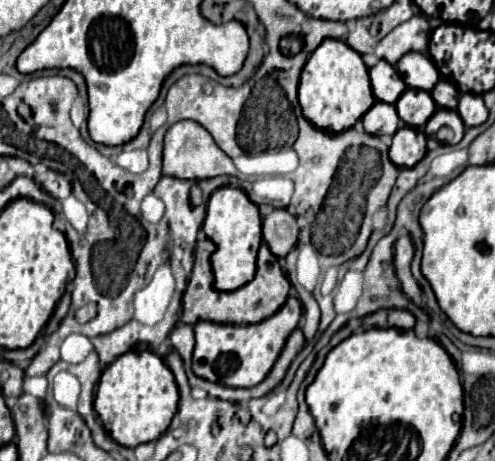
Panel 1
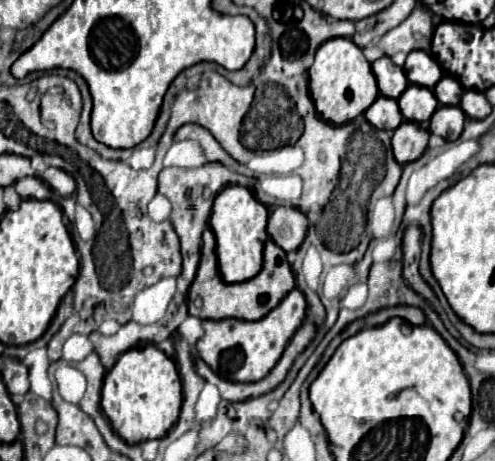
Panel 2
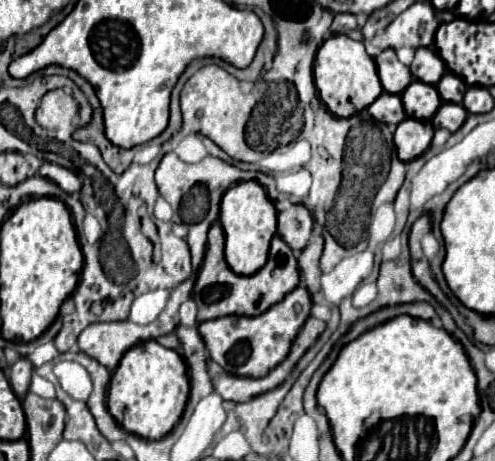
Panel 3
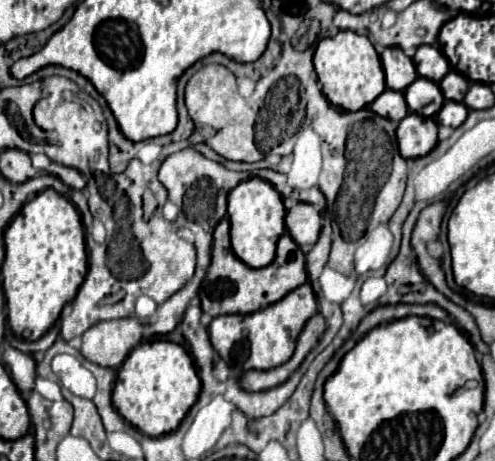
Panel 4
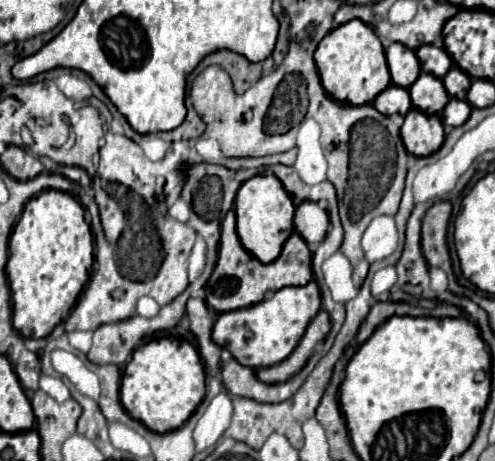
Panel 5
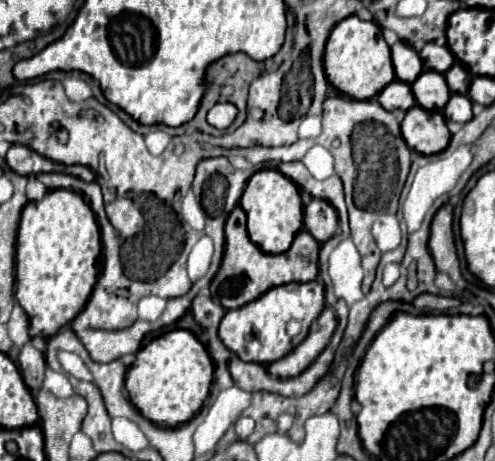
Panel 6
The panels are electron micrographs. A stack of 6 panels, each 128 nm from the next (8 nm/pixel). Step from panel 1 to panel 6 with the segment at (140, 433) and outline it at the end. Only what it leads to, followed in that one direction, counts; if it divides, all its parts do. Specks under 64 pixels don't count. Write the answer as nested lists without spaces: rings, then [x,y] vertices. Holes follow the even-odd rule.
[[[172,330],[144,346],[126,376],[126,390],[132,404],[160,426],[180,426],[188,422],[210,394],[214,364],[206,346],[190,330]]]

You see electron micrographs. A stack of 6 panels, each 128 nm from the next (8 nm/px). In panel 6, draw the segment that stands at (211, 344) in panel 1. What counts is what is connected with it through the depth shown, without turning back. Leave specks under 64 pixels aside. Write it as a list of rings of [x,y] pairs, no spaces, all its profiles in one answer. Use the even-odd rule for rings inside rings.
[[[320,280],[306,284],[292,282],[276,286],[268,290],[264,296],[256,298],[254,302],[236,310],[228,310],[220,322],[220,338],[226,344],[226,348],[230,348],[240,360],[270,364],[286,356],[294,346],[298,346],[306,338],[312,320],[316,320],[322,310],[324,310],[324,284]],[[290,320],[298,320],[302,324],[298,336],[290,336],[286,332],[286,324]]]

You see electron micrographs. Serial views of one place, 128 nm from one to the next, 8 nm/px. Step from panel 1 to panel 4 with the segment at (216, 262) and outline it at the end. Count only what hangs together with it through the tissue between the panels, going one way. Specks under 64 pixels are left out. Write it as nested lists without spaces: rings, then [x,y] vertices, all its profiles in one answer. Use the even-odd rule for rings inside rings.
[[[256,176],[246,182],[240,182],[228,194],[228,216],[230,216],[230,238],[236,256],[252,268],[268,266],[274,260],[278,238],[286,232],[284,226],[286,208],[280,192],[276,192],[276,188],[268,180]]]

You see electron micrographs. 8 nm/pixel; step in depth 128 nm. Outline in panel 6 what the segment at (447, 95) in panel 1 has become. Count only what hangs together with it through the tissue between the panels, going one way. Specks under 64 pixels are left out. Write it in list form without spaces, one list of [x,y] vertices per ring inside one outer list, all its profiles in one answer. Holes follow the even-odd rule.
[[[454,64],[444,76],[446,76],[446,82],[452,92],[458,92],[458,94],[468,92],[468,84],[472,82],[472,74],[462,64]]]

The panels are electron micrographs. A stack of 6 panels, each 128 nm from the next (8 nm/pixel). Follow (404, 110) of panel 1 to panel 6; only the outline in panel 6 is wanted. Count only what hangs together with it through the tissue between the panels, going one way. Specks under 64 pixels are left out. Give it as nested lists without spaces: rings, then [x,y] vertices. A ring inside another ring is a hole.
[[[424,70],[412,84],[412,92],[416,102],[428,110],[442,110],[450,100],[452,92],[448,92],[448,84],[440,72]]]

